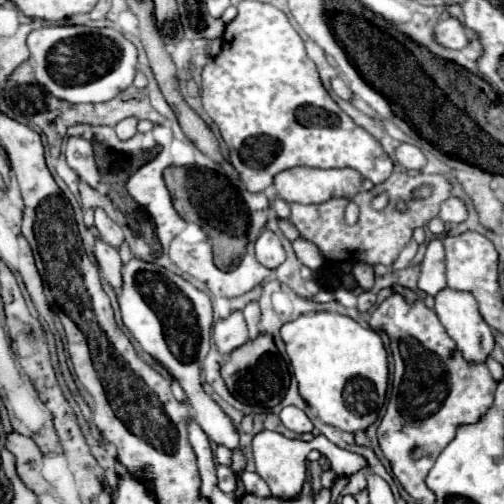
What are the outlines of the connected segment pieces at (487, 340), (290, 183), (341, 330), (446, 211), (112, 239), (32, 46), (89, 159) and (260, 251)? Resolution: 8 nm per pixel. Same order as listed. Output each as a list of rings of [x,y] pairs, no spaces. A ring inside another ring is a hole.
[[[445,288],[437,298],[435,298],[435,312],[443,324],[443,328],[447,330],[447,334],[455,340],[459,352],[463,354],[463,358],[469,364],[485,364],[487,358],[491,356],[493,348],[495,348],[495,340],[493,340],[493,332],[491,328],[485,324],[485,320],[479,316],[475,298],[469,292],[451,292],[449,288]]]
[[[289,168],[273,178],[275,196],[293,204],[321,204],[329,198],[355,196],[361,190],[361,176],[353,168]]]
[[[337,312],[303,314],[281,328],[281,338],[299,382],[301,398],[317,416],[339,430],[367,430],[385,404],[389,362],[381,336]]]
[[[447,198],[441,204],[439,218],[443,222],[447,222],[447,224],[459,224],[459,222],[463,222],[467,218],[467,208],[459,198]]]
[[[101,208],[95,210],[95,228],[99,230],[101,238],[103,238],[107,244],[111,244],[113,248],[117,248],[117,250],[119,250],[121,244],[125,242],[125,236],[123,236],[121,228],[119,228],[111,218],[107,218],[107,214],[105,214]]]
[[[43,26],[27,38],[37,82],[55,98],[81,102],[107,102],[133,84],[137,72],[137,48],[113,28]]]
[[[71,136],[67,140],[67,164],[79,174],[83,182],[87,182],[91,188],[97,188],[99,172],[93,158],[93,146],[89,140],[79,136]]]
[[[265,230],[265,232],[257,238],[257,242],[255,242],[255,256],[257,256],[257,260],[259,260],[265,268],[275,270],[277,266],[283,264],[283,260],[285,260],[285,250],[283,250],[283,246],[281,246],[281,240],[279,240],[273,232]]]

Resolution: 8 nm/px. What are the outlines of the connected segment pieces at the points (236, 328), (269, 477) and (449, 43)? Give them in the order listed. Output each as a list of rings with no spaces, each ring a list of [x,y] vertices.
[[[233,312],[229,318],[219,320],[213,328],[213,342],[221,356],[229,356],[247,340],[247,326],[241,312]]]
[[[263,430],[255,435],[252,441],[255,471],[267,482],[273,497],[291,499],[301,492],[305,482],[305,462],[311,448],[313,448],[311,442],[303,442],[299,438],[287,438],[279,432]]]
[[[455,18],[439,20],[435,26],[435,32],[433,32],[433,38],[437,44],[441,44],[445,48],[455,48],[455,50],[465,48],[467,40],[469,40],[465,28]]]

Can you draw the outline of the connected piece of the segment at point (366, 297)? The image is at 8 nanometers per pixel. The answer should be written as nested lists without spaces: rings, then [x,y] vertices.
[[[361,292],[357,298],[357,310],[363,314],[367,310],[371,310],[377,304],[377,296],[373,292]]]

